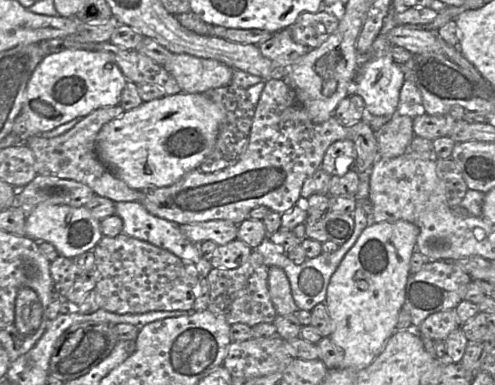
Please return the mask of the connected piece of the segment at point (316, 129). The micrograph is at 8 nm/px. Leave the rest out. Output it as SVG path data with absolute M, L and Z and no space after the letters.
M269 79L269 80L263 80L263 81L265 82L265 86L255 108L249 140L243 156L234 165L229 166L225 169L222 169L213 173L204 173L197 168L188 172L180 180L178 180L176 183L170 186L143 190L143 199L141 203L150 214L156 217L174 222L178 225L200 223L200 222L205 222L209 220L226 220L234 223L235 225L239 225L243 221L249 218L249 214L254 208L257 208L259 206L265 206L269 208L271 211L275 211L277 213L283 214L288 210L290 210L298 202L302 201L301 189L304 182L310 176L312 176L319 168L321 168L321 164L322 164L325 152L332 143L339 140L345 140L345 139L350 139L354 141L360 135L364 135L366 133L374 133L378 131L384 124L386 124L390 120L390 117L373 116L373 115L366 114L362 120L360 120L359 122L351 126L344 126L340 124L334 117L331 117L330 119L328 119L323 123L313 123L308 117L308 115L306 114L303 107L298 102L294 89L290 86L290 84L285 79Z

